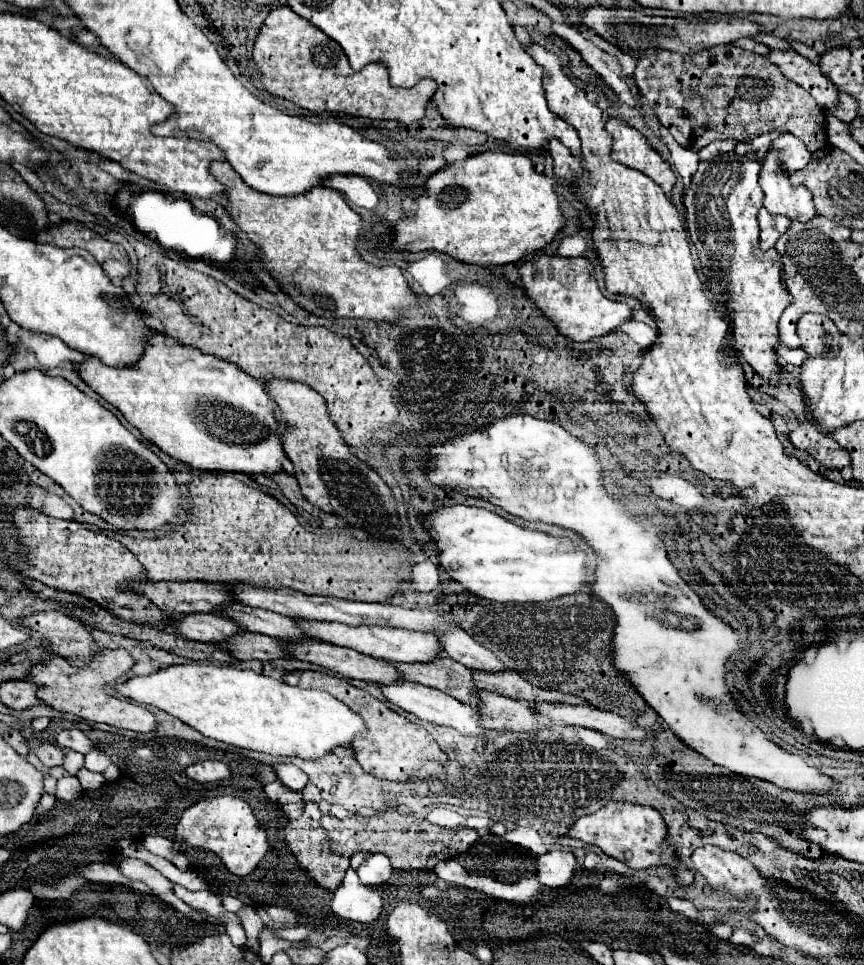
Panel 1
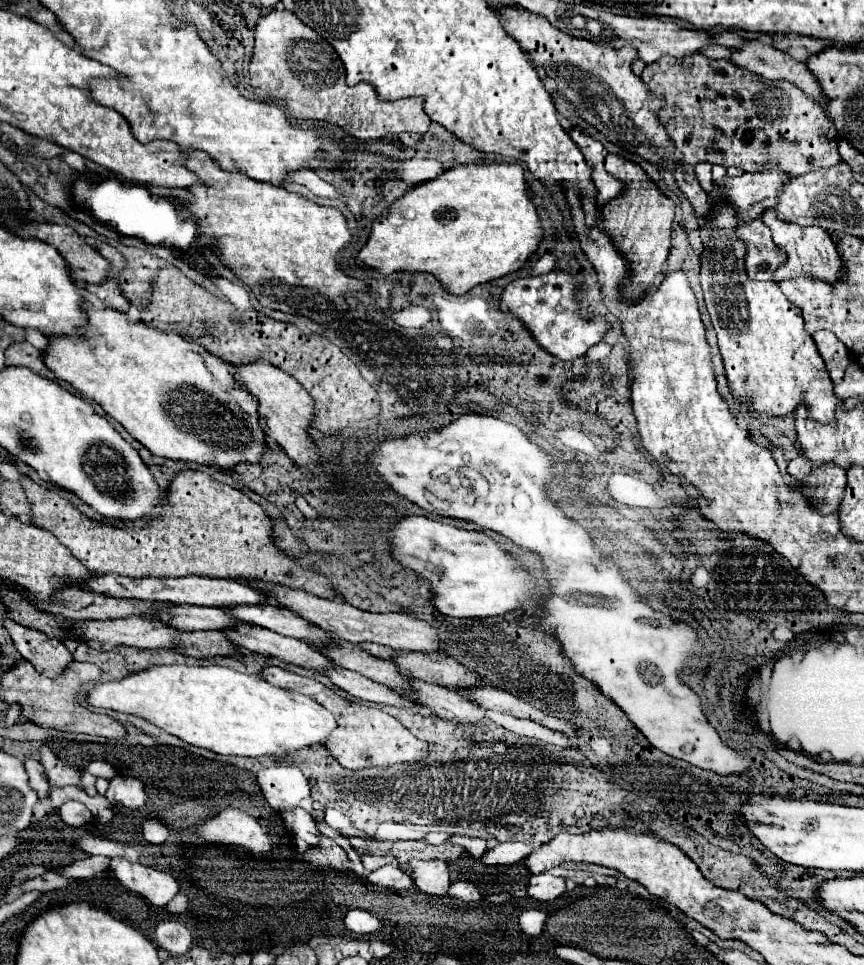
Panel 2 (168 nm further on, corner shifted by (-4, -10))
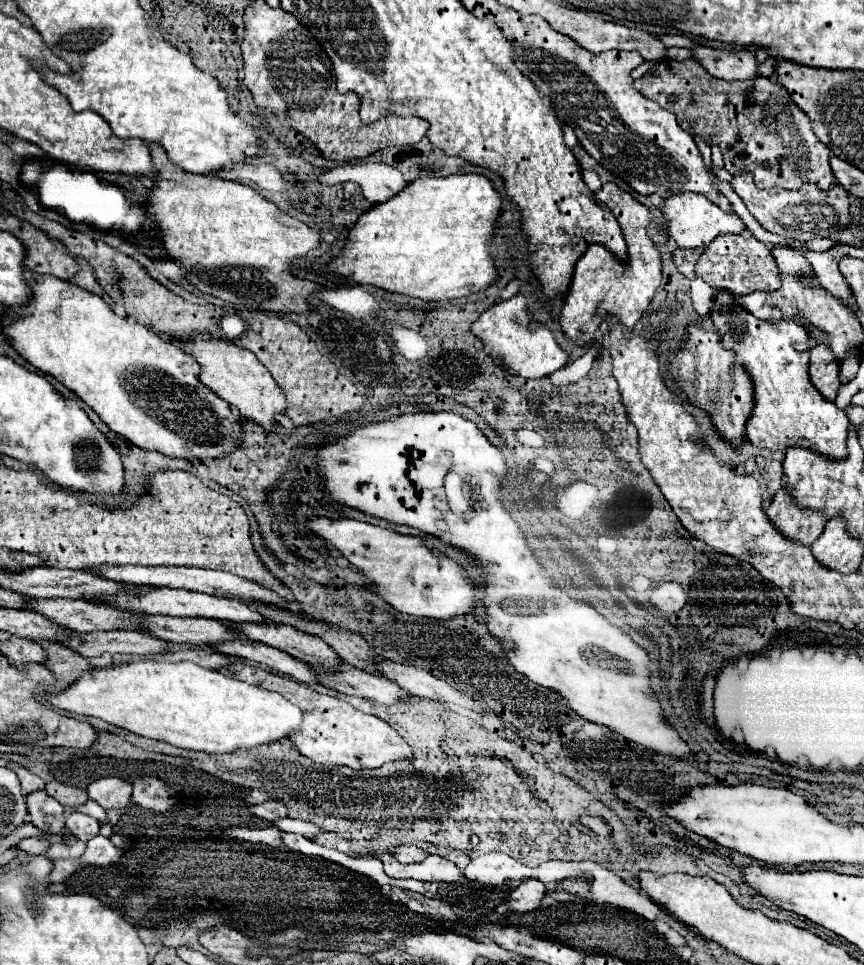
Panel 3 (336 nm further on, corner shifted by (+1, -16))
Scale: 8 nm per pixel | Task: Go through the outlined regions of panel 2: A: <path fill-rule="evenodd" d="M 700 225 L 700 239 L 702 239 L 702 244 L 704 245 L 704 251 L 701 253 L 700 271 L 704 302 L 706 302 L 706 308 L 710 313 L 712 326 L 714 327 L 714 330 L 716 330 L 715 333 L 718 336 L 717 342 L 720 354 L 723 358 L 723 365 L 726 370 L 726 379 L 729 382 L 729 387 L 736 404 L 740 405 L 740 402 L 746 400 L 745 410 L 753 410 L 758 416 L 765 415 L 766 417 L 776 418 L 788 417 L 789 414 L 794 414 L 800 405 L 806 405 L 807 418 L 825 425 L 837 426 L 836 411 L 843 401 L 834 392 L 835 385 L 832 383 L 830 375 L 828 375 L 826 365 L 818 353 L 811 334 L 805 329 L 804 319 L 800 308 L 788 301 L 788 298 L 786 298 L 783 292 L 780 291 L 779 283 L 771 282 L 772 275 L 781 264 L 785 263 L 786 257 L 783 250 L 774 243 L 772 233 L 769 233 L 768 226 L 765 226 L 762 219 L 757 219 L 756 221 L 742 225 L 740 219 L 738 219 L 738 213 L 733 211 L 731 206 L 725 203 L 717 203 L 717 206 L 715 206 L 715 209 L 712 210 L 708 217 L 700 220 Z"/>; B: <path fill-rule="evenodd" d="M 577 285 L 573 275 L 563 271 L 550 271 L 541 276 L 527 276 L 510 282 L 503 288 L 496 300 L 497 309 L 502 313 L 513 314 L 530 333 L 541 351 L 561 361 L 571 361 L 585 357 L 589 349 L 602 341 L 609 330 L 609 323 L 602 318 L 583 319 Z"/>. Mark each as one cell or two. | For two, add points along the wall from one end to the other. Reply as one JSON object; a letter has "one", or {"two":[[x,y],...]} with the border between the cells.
{"A":{"two":[[740,222],[734,232],[744,246],[745,272],[755,280],[770,281]]},"B":"one"}

